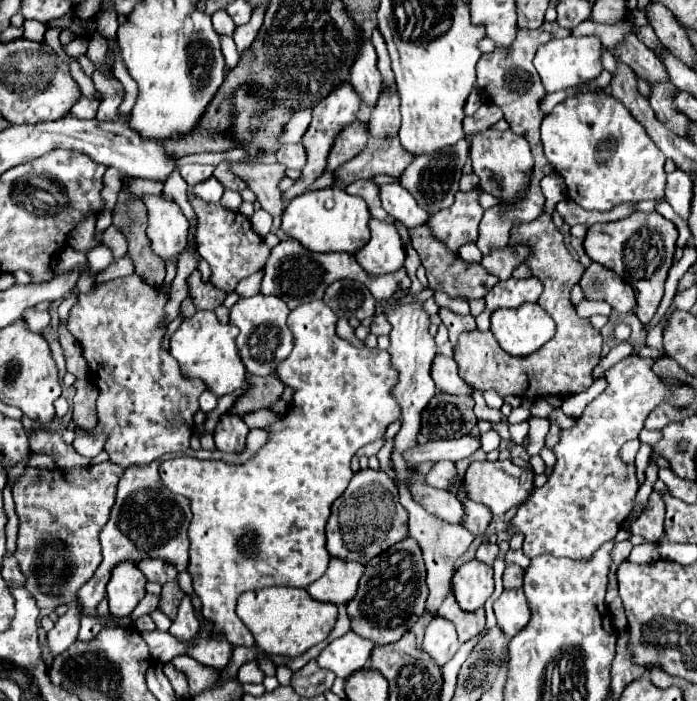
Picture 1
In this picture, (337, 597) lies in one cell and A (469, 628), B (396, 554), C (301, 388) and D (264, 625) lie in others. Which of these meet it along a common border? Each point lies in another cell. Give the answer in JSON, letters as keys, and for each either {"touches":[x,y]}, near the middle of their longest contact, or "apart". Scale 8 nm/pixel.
{"A":"apart","B":{"touches":[357,584]},"C":{"touches":[322,573]},"D":{"touches":[319,600]}}

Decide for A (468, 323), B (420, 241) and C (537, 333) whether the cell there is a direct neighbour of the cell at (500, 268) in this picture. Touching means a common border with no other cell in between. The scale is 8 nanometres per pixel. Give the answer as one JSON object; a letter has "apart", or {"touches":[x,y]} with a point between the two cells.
{"A":"apart","B":{"touches":[488,271]},"C":"apart"}

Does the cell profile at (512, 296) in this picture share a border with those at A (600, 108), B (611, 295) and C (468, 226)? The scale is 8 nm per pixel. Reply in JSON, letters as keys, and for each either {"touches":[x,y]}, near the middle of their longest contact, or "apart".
{"A":"apart","B":"apart","C":"apart"}

